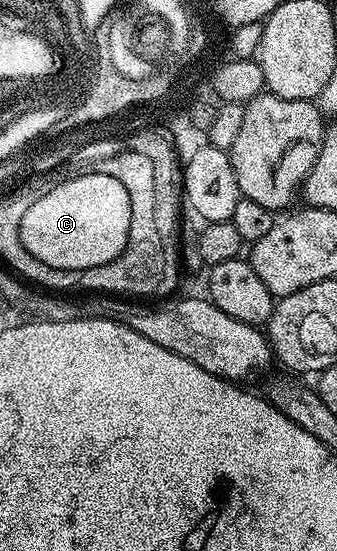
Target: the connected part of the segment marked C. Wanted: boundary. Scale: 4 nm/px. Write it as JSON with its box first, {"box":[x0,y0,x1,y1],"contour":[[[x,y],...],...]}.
{"box":[19,171,129,272],"contour":[[[86,171],[74,180],[65,180],[53,189],[46,191],[37,202],[32,203],[27,214],[23,215],[19,234],[23,246],[39,262],[52,268],[66,272],[73,268],[83,270],[87,267],[102,266],[111,262],[127,246],[129,231],[129,200],[125,200],[125,192],[121,192],[121,184],[109,180],[105,176],[93,176]]]}

